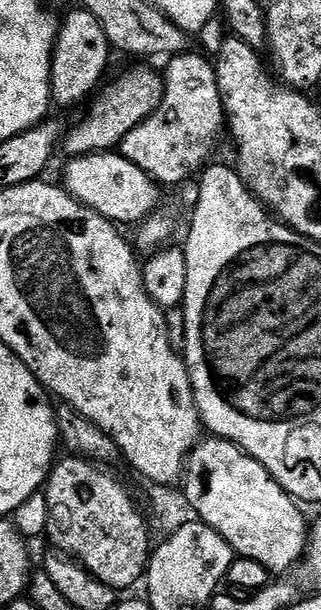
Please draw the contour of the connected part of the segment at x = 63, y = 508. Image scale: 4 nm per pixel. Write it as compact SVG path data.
M79 455L65 458L53 464L46 482L50 503L47 540L52 540L59 552L79 561L102 583L124 591L136 580L139 582L148 568L148 525L127 487L108 470L111 468Z

